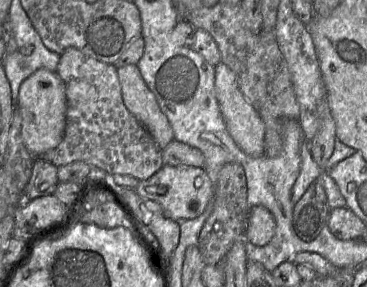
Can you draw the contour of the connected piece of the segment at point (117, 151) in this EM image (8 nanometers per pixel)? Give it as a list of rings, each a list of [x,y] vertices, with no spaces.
[[[67,48],[61,55],[55,71],[65,84],[67,98],[66,127],[62,142],[53,150],[41,155],[40,158],[56,167],[73,162],[85,162],[97,167],[109,175],[120,174],[132,176],[139,181],[146,180],[162,168],[161,149],[149,132],[126,108],[121,85],[114,64],[99,61],[84,54],[77,48]]]

